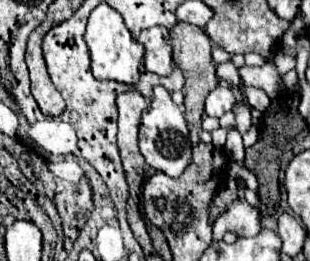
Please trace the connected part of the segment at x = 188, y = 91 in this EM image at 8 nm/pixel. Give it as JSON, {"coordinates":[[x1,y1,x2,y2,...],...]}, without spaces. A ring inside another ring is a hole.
{"coordinates":[[180,21,174,25,174,29,170,29,170,45,174,49,174,63,182,69,182,73,186,77,186,85,184,85,186,121,188,121,188,125,200,123,200,117,204,113,204,99,218,85,216,67,212,63,212,41,200,27]]}

